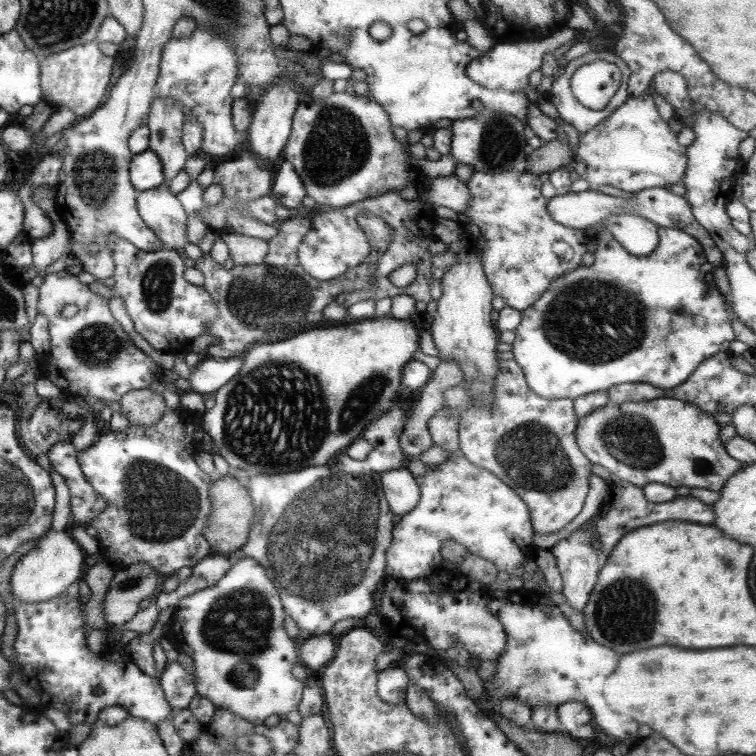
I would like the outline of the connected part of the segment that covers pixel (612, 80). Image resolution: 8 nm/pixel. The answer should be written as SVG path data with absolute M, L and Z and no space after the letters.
M590 61L578 66L570 79L574 99L588 109L601 110L620 84L620 72L614 64Z

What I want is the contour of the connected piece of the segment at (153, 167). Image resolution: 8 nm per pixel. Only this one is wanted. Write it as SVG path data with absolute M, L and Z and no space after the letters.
M147 149L131 156L129 162L129 180L136 192L157 188L163 182L161 161Z

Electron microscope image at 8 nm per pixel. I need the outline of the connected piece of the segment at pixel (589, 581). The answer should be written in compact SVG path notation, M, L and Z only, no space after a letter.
M591 518L585 520L581 526L577 526L573 532L569 532L563 540L559 540L549 549L555 559L555 566L560 572L562 580L560 592L565 596L565 602L577 612L582 612L589 598L589 593L595 586L599 569L603 565L600 554L589 544L589 533L591 533L589 527L591 524Z

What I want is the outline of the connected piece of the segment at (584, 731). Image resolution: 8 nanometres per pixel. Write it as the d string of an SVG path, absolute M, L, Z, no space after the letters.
M567 702L557 705L557 720L565 734L571 737L589 738L593 737L593 726L591 726L591 713L587 705L577 702Z

